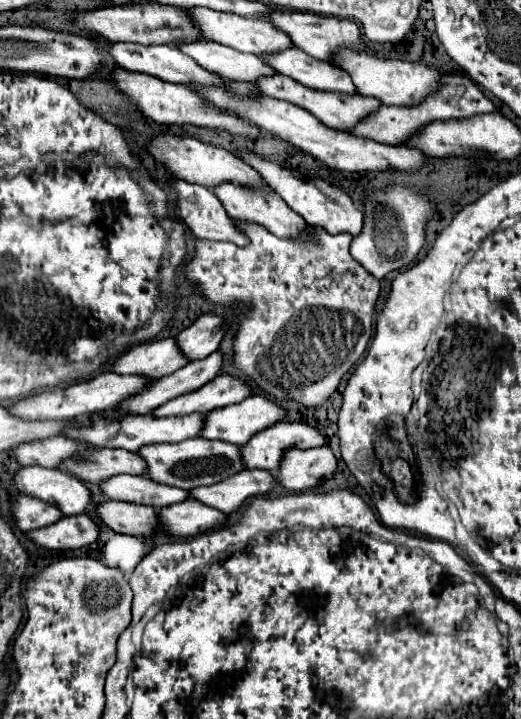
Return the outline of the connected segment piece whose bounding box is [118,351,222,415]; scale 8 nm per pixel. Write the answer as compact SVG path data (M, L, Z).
M214 351L200 361L188 363L186 367L182 367L180 371L176 371L172 375L152 381L152 385L148 385L148 389L144 393L120 403L118 409L122 409L122 411L126 409L126 411L138 413L138 415L150 413L152 409L164 405L166 401L170 401L174 397L200 389L208 381L216 379L216 375L220 375L220 371L222 371L222 351Z

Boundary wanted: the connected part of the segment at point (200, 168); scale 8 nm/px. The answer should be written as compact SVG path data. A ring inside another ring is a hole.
M162 135L156 137L150 145L150 153L168 165L168 169L172 173L176 173L180 179L186 179L190 183L198 183L204 185L208 189L214 189L216 185L222 183L234 183L234 185L242 185L248 189L262 189L262 191L272 191L266 181L262 181L260 173L256 169L252 169L252 165L244 163L242 159L238 159L236 155L232 155L226 149L214 147L214 145L206 145L194 137L172 137L172 135Z

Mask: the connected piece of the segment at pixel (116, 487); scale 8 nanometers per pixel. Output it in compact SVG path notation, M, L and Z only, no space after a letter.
M118 475L108 481L104 481L102 491L116 501L130 501L130 503L142 503L150 505L154 509L162 509L180 501L186 501L190 497L190 491L176 489L170 485L160 485L146 475L134 477L134 475Z

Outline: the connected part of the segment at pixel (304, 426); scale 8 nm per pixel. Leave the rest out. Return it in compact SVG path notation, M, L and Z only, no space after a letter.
M282 421L254 435L242 447L242 457L248 469L266 469L276 473L284 451L322 445L326 445L326 437L316 427L304 421Z

